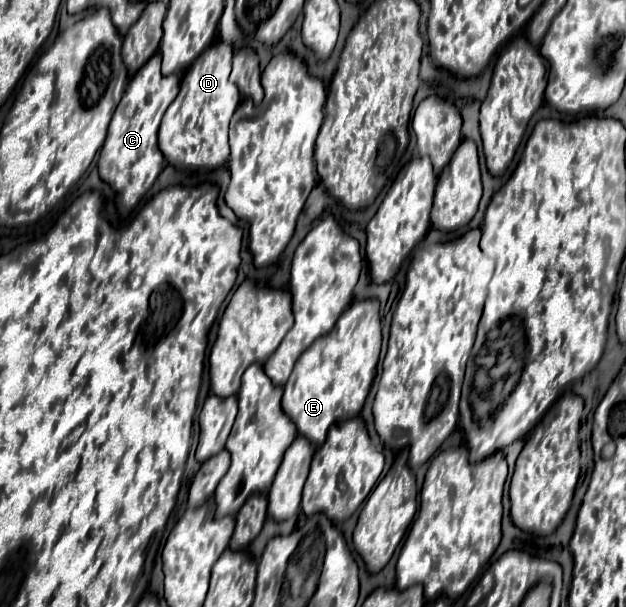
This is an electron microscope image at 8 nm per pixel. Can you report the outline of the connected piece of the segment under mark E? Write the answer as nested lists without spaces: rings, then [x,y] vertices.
[[[363,299],[353,301],[337,319],[335,327],[315,339],[295,361],[293,373],[285,383],[283,411],[297,425],[299,435],[307,437],[313,445],[321,445],[327,429],[333,423],[359,415],[365,397],[371,389],[375,367],[381,351],[381,323],[379,301]]]

